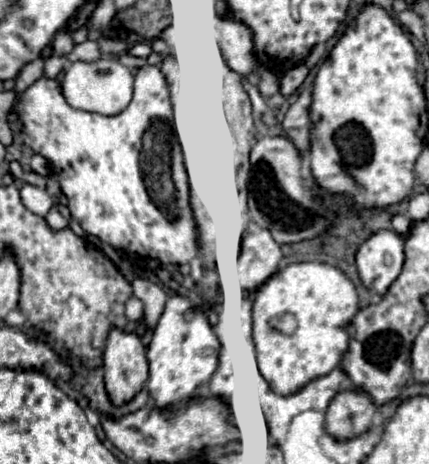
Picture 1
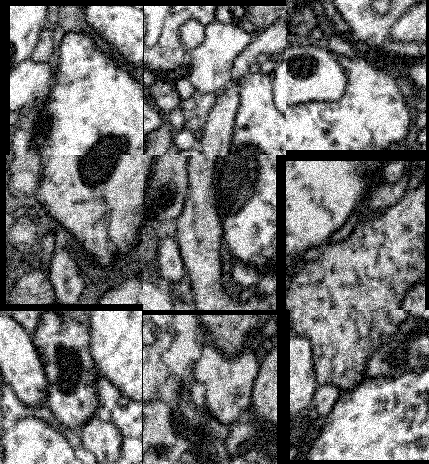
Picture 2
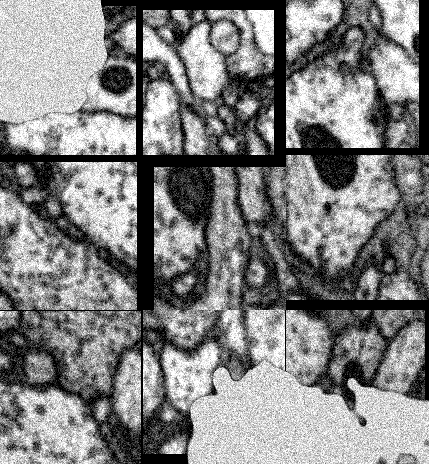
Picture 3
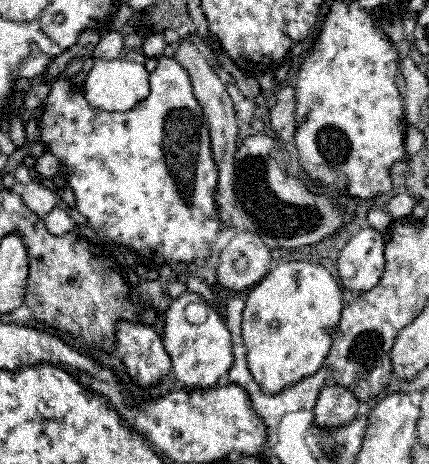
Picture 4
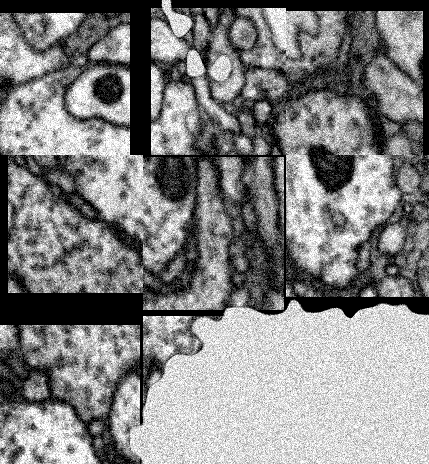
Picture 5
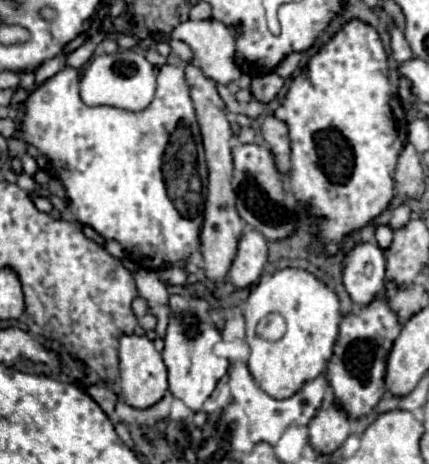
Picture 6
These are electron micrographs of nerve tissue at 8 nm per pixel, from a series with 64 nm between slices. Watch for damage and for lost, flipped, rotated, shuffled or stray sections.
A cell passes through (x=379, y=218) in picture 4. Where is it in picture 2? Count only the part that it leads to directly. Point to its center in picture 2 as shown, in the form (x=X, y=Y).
(x=47, y=241)

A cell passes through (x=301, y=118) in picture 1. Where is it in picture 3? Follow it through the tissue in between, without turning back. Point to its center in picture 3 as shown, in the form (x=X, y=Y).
(x=279, y=179)

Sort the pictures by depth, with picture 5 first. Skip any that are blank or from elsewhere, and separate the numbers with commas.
5, 3, 2, 6, 1, 4

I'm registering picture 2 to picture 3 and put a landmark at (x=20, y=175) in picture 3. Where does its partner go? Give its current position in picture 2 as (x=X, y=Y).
(x=397, y=175)

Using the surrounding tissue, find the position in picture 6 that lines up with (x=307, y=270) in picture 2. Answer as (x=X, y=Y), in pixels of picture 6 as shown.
(x=117, y=264)

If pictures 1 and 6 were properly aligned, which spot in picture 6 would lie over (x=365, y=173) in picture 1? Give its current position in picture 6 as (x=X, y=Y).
(x=346, y=177)

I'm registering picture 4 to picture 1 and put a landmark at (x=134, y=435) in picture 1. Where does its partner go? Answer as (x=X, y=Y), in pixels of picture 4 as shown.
(x=163, y=429)

